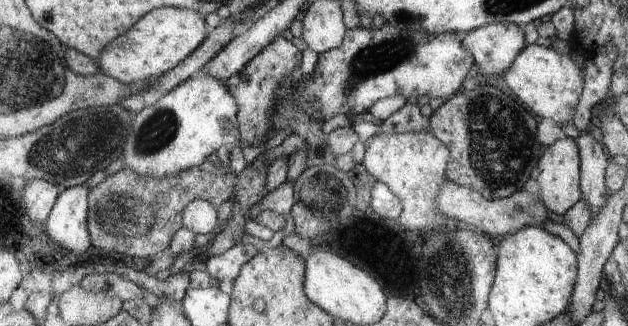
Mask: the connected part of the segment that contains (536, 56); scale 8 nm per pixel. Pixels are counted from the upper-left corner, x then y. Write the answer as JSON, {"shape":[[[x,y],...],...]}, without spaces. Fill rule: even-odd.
{"shape":[[[537,43],[528,45],[527,48],[518,54],[518,58],[511,64],[511,68],[507,72],[503,72],[502,78],[505,80],[505,84],[511,88],[513,97],[525,108],[530,108],[531,112],[535,113],[535,116],[540,116],[543,119],[551,119],[557,126],[563,128],[571,123],[571,118],[575,114],[575,108],[579,104],[579,98],[581,98],[581,88],[583,88],[583,76],[585,76],[585,68],[583,68],[583,74],[579,70],[576,62],[573,62],[573,57],[570,53],[567,55],[557,54],[557,51],[553,50],[553,47],[539,46]]]}

